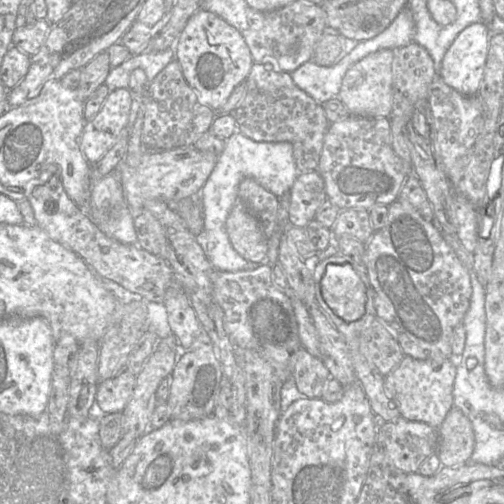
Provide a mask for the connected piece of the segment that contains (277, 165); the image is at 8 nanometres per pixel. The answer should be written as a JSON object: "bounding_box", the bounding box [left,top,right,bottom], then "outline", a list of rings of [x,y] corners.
{"bounding_box":[199,131,298,272],"outline":[[[239,131],[225,141],[225,148],[199,194],[204,219],[202,245],[215,270],[237,272],[252,270],[262,264],[253,263],[243,258],[233,248],[228,237],[226,220],[234,205],[239,201],[240,182],[247,177],[253,178],[280,199],[288,195],[298,174],[293,156],[293,146],[289,142],[256,142]]]}

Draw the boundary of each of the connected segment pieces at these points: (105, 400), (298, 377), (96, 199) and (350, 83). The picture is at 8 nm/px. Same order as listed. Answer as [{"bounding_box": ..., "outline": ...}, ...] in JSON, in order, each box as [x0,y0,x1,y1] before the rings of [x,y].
[{"bounding_box":[95,370,137,415],"outline":[[[124,370],[115,378],[99,383],[95,398],[98,409],[104,415],[122,413],[132,396],[136,378],[137,376]]]},{"bounding_box":[292,348,331,398],"outline":[[[304,348],[292,356],[292,376],[299,392],[307,398],[321,398],[323,389],[331,378],[322,360]]]},{"bounding_box":[88,170,137,244],"outline":[[[118,170],[93,183],[88,215],[107,236],[137,244],[134,213],[127,206]]]},{"bounding_box":[338,49,393,118],"outline":[[[393,49],[378,50],[368,54],[346,71],[338,97],[351,115],[390,118],[393,57]]]}]

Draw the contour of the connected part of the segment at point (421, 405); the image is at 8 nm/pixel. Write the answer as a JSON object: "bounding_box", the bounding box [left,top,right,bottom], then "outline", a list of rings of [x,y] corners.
{"bounding_box":[385,356,457,429],"outline":[[[404,356],[400,364],[385,376],[385,389],[396,403],[402,418],[424,422],[438,429],[453,407],[453,386],[457,367],[450,359],[418,360]]]}

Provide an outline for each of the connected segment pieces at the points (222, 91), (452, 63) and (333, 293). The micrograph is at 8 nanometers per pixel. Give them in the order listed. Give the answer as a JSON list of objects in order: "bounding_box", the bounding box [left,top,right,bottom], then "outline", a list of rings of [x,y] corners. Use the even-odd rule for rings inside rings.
[{"bounding_box":[176,9,254,112],"outline":[[[199,9],[194,13],[181,32],[176,48],[183,76],[189,86],[196,92],[201,103],[217,112],[228,100],[233,90],[248,77],[254,60],[250,49],[240,31],[228,24],[213,12]]]},{"bounding_box":[439,22,491,96],"outline":[[[484,22],[473,23],[457,35],[439,68],[448,86],[465,96],[478,95],[491,35]]]},{"bounding_box":[321,264,366,321],"outline":[[[330,264],[321,280],[325,303],[343,321],[360,320],[366,313],[366,288],[352,264]]]}]

